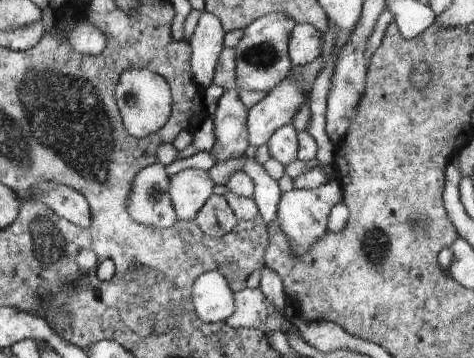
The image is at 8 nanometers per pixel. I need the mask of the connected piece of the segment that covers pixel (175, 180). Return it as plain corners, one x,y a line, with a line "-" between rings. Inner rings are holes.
185,169
173,174
169,181
169,197
173,209
179,220
183,221
194,220
217,187
208,171
201,169

